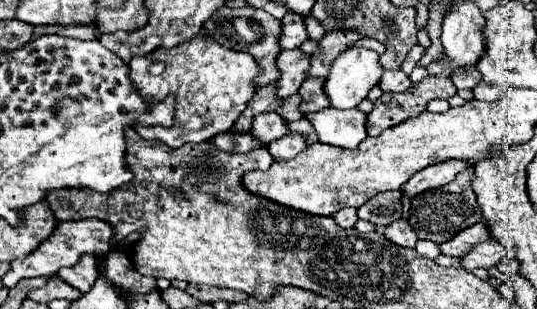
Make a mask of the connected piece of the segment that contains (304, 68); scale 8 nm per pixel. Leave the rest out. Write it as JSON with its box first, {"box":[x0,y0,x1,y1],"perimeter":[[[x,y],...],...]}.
{"box":[277,49,311,97],"perimeter":[[[301,49],[281,51],[281,55],[279,55],[281,77],[277,81],[279,95],[289,97],[289,95],[297,93],[301,83],[307,79],[309,67],[311,67],[311,57],[307,53],[303,53]]]}

